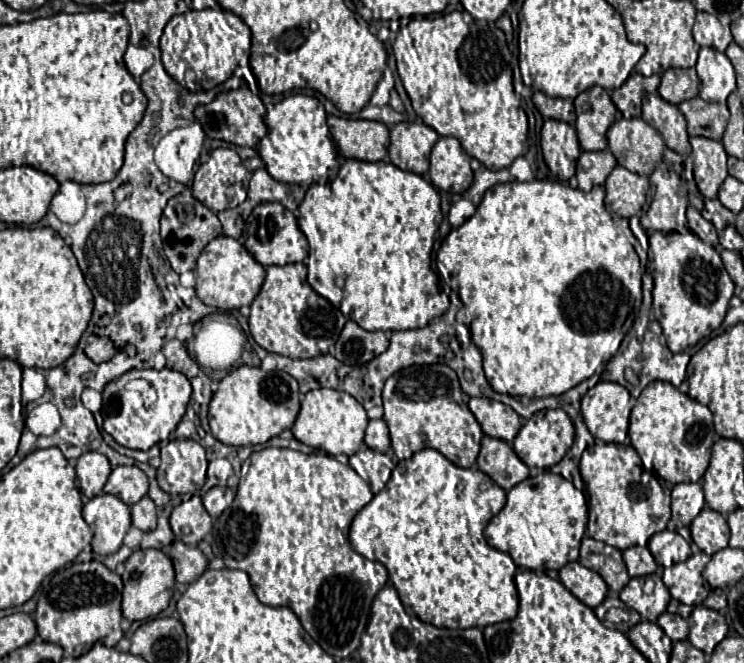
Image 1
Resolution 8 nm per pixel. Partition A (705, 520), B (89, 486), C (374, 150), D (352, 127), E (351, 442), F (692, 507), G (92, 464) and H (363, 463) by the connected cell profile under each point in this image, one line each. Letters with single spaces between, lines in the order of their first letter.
A
B G
C D
E
F
H

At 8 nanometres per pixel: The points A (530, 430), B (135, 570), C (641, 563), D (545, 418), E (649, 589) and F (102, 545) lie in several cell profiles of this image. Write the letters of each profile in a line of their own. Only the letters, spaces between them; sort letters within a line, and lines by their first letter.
A D
B
C
E
F

